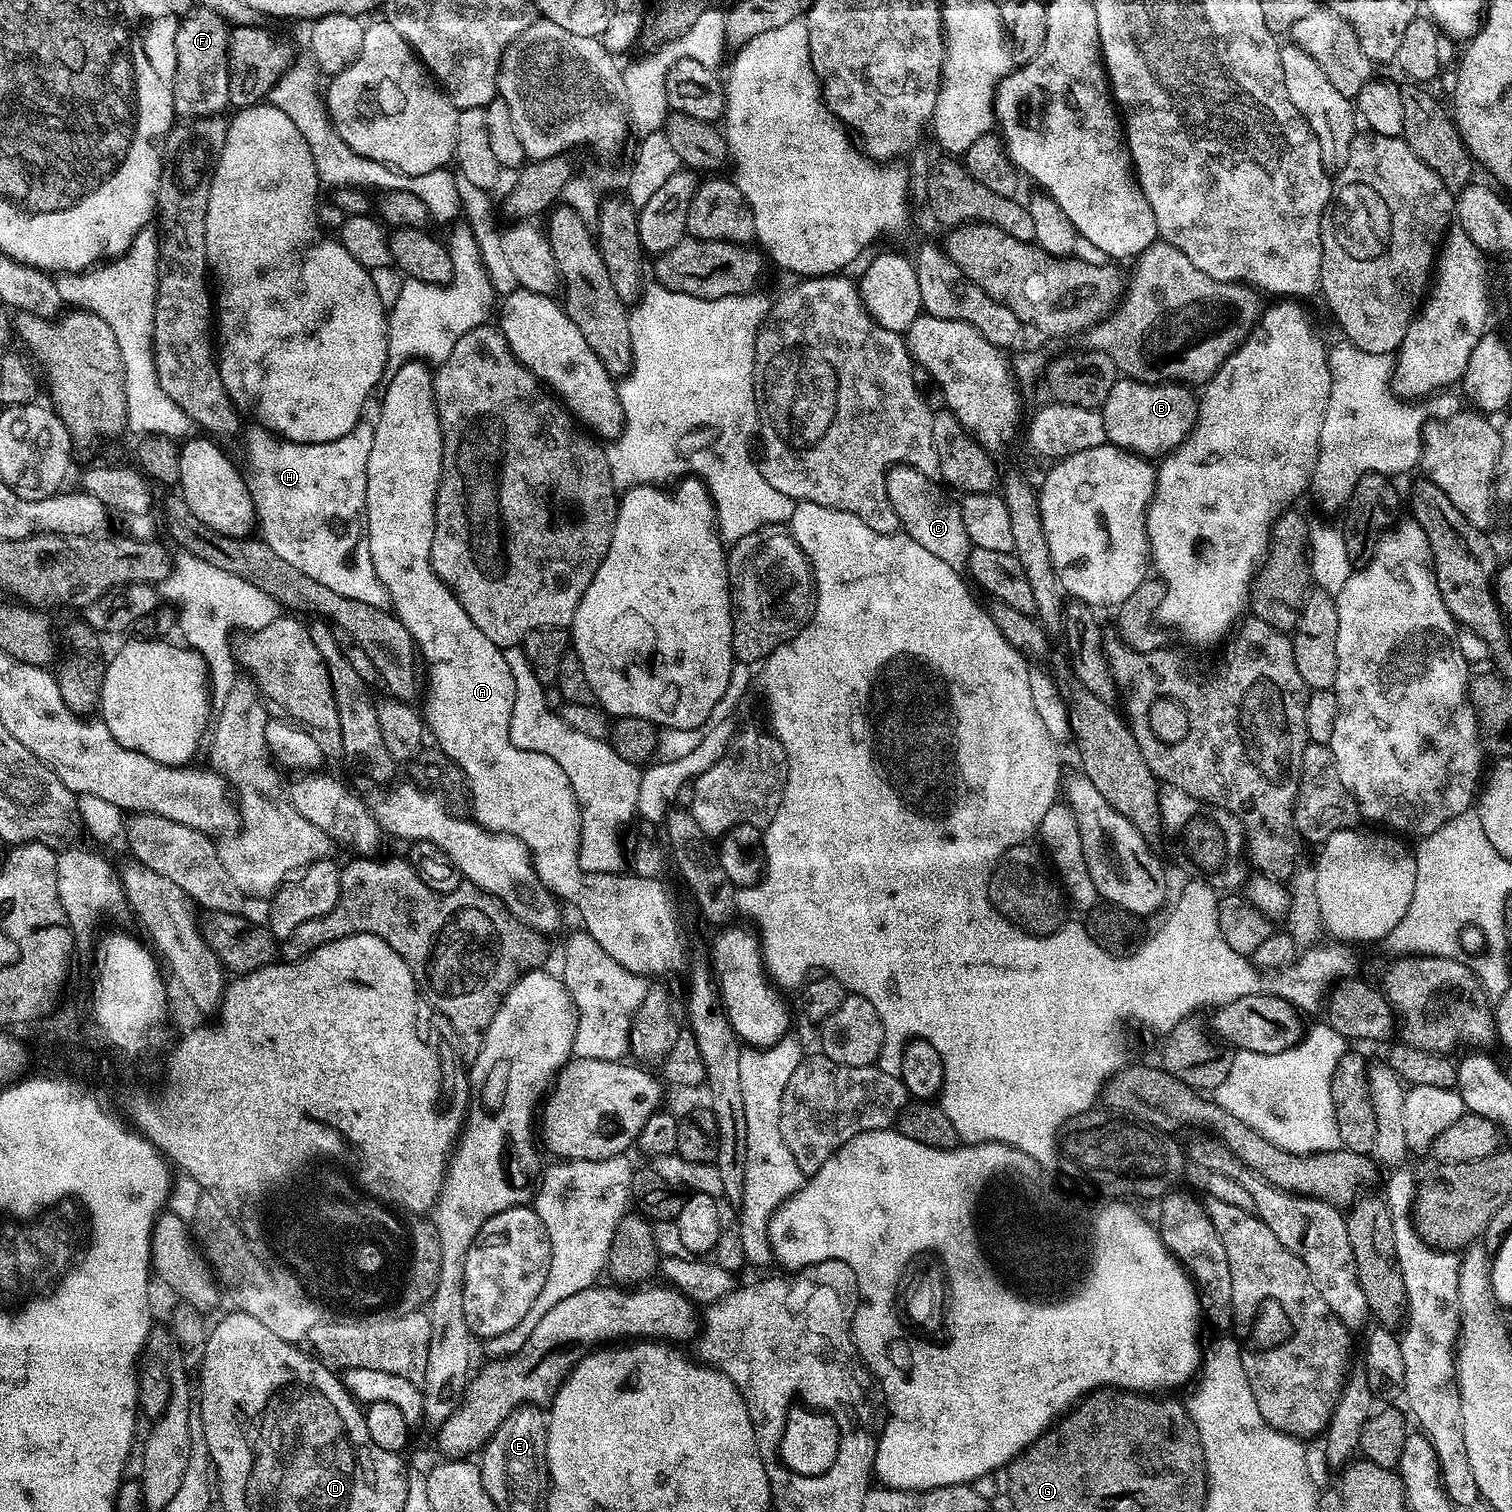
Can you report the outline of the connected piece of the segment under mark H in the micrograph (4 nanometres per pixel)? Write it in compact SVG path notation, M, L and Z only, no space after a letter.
M361 422L350 430L342 438L334 442L318 442L317 444L295 444L293 440L285 440L271 432L267 428L252 426L248 432L248 448L252 451L252 468L256 473L250 476L250 491L252 501L256 506L256 518L258 521L258 532L265 544L278 554L278 558L283 558L298 570L305 572L314 582L322 582L322 586L330 586L334 594L342 594L342 598L352 598L354 602L364 602L366 606L378 606L379 608L388 608L390 601L386 586L378 578L374 570L374 562L370 558L370 542L368 541L368 515L366 514L366 462L370 458L370 446L374 446L374 427L371 423Z

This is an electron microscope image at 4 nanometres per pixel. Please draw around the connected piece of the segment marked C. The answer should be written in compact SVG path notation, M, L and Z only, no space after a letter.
M893 465L887 474L887 493L899 516L905 535L925 547L951 569L962 572L967 569L972 543L962 523L959 501L947 499L945 489L911 465Z

